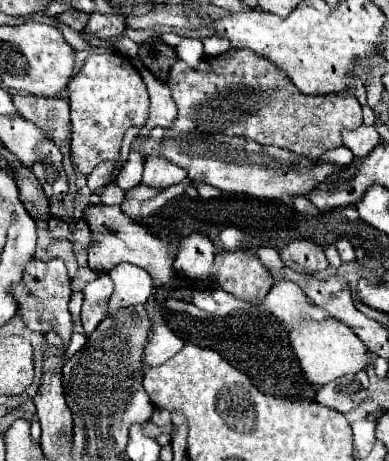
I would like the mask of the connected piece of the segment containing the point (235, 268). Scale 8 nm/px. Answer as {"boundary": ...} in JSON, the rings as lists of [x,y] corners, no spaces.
{"boundary":[[[218,252],[214,258],[214,284],[240,298],[264,298],[272,278],[252,252]]]}

